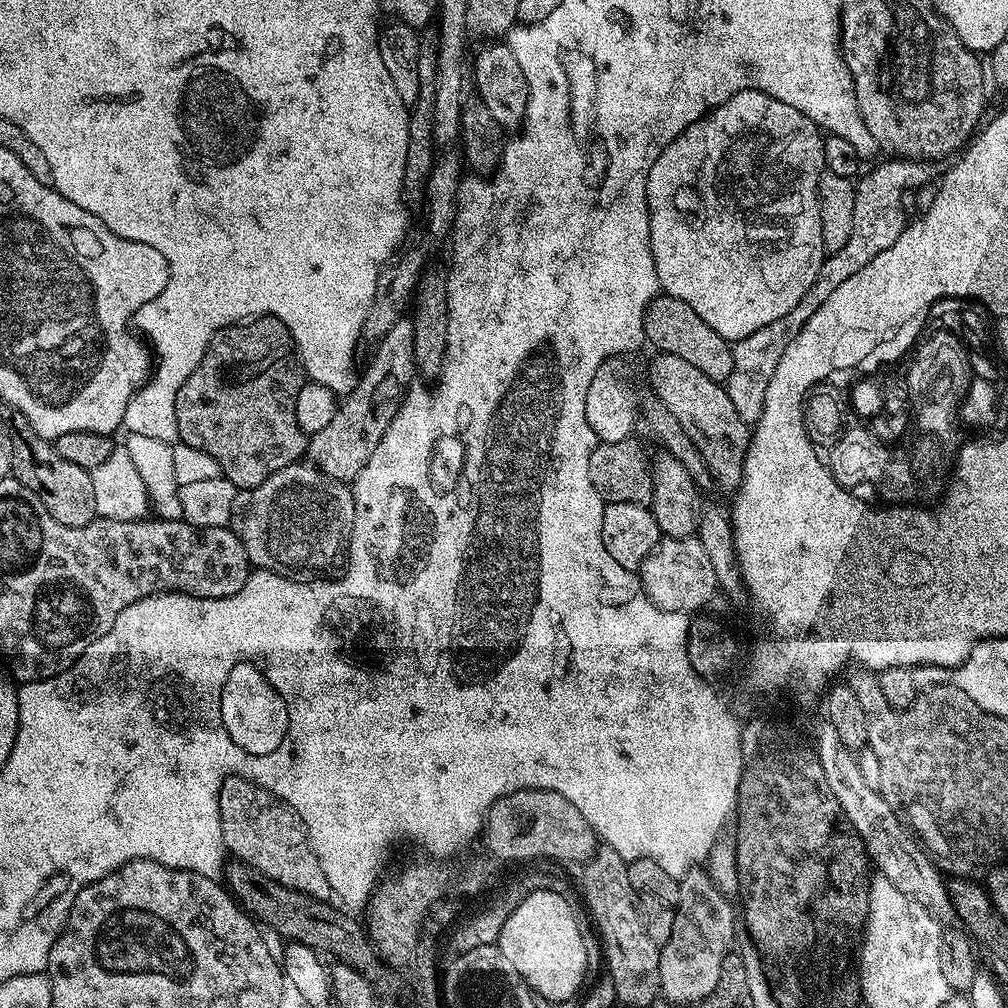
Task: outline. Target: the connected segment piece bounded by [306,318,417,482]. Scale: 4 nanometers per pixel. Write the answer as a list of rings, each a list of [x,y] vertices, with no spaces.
[[[400,319],[390,330],[375,341],[376,353],[372,361],[359,373],[355,388],[339,401],[330,426],[318,430],[310,437],[307,459],[330,478],[351,482],[370,462],[370,454],[378,450],[382,434],[390,426],[394,414],[398,414],[406,395],[406,386],[413,383],[412,376],[417,375],[414,358],[414,324],[411,319]]]

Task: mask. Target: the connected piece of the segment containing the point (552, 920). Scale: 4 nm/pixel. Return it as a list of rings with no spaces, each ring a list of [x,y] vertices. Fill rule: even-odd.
[[[538,889],[522,898],[521,904],[501,928],[498,946],[502,954],[506,954],[510,966],[514,966],[517,974],[541,1001],[568,1000],[584,988],[583,976],[588,970],[590,948],[584,945],[584,936],[572,909],[573,902],[550,890]]]

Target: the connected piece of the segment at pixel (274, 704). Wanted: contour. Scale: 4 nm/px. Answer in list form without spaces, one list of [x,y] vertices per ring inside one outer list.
[[[247,662],[234,666],[222,686],[220,699],[220,724],[225,736],[232,739],[233,745],[256,758],[262,758],[274,750],[288,733],[288,711],[286,702],[278,690],[264,676],[257,664]]]

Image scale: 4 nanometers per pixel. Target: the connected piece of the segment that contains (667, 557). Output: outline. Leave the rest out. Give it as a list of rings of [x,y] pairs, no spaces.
[[[695,534],[682,538],[670,536],[661,539],[653,552],[644,560],[638,575],[640,585],[644,587],[650,602],[654,602],[654,606],[662,610],[696,614],[707,609],[704,607],[718,596],[714,566],[710,566],[706,546],[702,546],[700,537]]]

